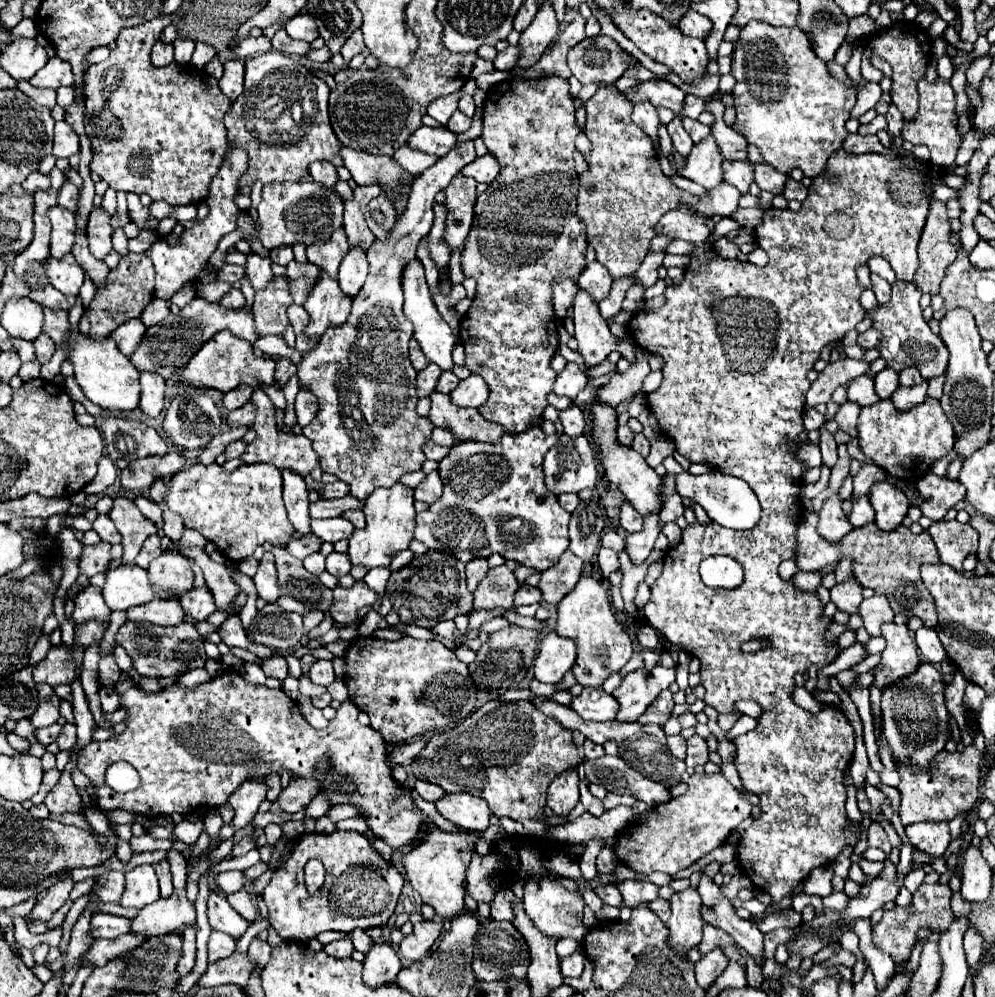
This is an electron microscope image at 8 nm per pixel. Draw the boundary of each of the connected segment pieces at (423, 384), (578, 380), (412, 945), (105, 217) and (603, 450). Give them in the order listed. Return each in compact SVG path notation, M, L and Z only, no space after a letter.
M429 364L427 368L423 368L417 374L417 396L419 398L429 396L437 386L439 376L441 376L441 368L437 368L437 364Z
M569 362L561 374L557 374L553 392L559 396L569 396L571 400L577 398L577 394L587 386L587 376L579 370L577 364Z
M423 920L423 922L415 924L413 932L401 940L399 950L401 950L401 954L407 960L417 962L429 952L429 948L435 944L435 940L441 936L441 932L443 932L443 924L441 922Z
M93 208L87 224L87 238L89 250L97 260L103 260L111 252L111 232L109 214L103 208Z
M595 402L591 406L591 422L593 422L591 438L597 446L599 466L603 468L607 480L625 494L625 498L633 504L633 508L637 508L637 512L641 512L641 514L659 512L659 508L661 508L661 496L659 496L661 476L657 476L655 470L651 466L647 466L647 462L643 460L641 454L637 454L633 448L621 446L621 442L617 440L617 410L613 406Z

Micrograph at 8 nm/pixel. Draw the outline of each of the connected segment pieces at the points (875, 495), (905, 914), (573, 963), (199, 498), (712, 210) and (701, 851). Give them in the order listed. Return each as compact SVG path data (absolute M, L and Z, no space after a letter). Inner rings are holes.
M879 482L869 492L871 504L875 508L875 522L883 530L897 528L909 510L909 500L905 492L901 492L891 482Z
M921 884L919 890L913 894L913 902L909 906L895 906L893 910L887 910L881 918L879 924L873 926L873 944L887 952L895 964L901 964L905 960L909 960L909 954L915 946L917 940L917 932L921 928L931 928L933 932L945 932L949 930L951 922L955 920L953 912L951 912L951 888L949 884Z
M575 952L573 956L569 956L565 960L559 960L559 964L561 964L561 974L563 976L575 976L575 978L579 978L583 974L585 958L579 952Z
M243 464L233 472L223 472L221 466L189 466L177 472L169 482L165 504L169 510L181 514L187 528L201 532L211 540L223 556L243 560L253 556L255 548L263 542L285 546L293 536L283 504L283 478L281 470L273 464Z
M599 88L595 96L585 102L585 110L587 110L585 134L591 140L591 152L585 156L585 162L589 168L583 174L579 174L579 198L577 198L575 214L587 228L587 242L595 248L597 262L601 262L615 280L633 276L637 272L637 268L641 266L643 258L649 252L651 240L657 236L655 226L659 224L661 216L665 216L665 212L675 210L679 206L687 206L693 210L693 214L701 214L703 218L713 218L715 214L731 216L739 208L741 192L737 192L737 188L725 182L721 184L721 188L713 188L713 192L709 192L709 196L703 200L677 188L673 180L669 180L661 172L653 140L649 140L649 136L645 136L645 132L641 132L641 128L633 124L631 120L633 106L625 98L623 92L615 88Z
M693 774L689 778L689 790L677 798L671 798L665 804L655 806L645 822L633 822L629 828L625 828L615 844L615 854L623 864L627 864L631 870L641 872L641 874L651 874L651 872L667 872L667 874L677 874L685 868L689 868L693 862L709 854L711 850L719 848L725 844L727 836L731 834L733 828L737 828L743 820L751 816L751 802L743 798L743 794L721 774Z

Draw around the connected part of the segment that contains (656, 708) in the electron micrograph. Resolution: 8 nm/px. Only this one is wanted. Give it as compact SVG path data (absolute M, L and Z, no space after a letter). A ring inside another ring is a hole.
M671 690L661 692L661 696L645 710L645 714L639 718L641 724L659 724L663 726L669 720L669 714L673 710L675 702L673 702L673 694Z

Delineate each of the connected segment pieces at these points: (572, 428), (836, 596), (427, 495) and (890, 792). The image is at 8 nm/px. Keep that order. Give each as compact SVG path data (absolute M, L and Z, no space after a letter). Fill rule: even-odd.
M571 404L567 410L559 412L559 420L561 420L563 428L565 428L565 434L571 436L571 438L581 436L585 432L585 426L587 426L585 416L583 416L581 408L575 406L575 404Z
M849 578L847 582L835 584L831 588L831 600L837 604L839 610L845 610L845 612L853 614L853 612L857 612L859 604L863 602L861 590L863 590L861 584L855 578Z
M431 472L425 478L425 482L421 482L415 488L415 500L427 502L427 504L433 504L437 498L441 498L441 494L443 494L443 480L437 472Z
M882 782L879 784L878 788L882 792L884 792L887 795L887 797L891 800L892 808L894 809L894 811L896 813L898 813L900 803L901 803L901 794L900 794L900 792L896 788L889 787L888 785L886 785Z

